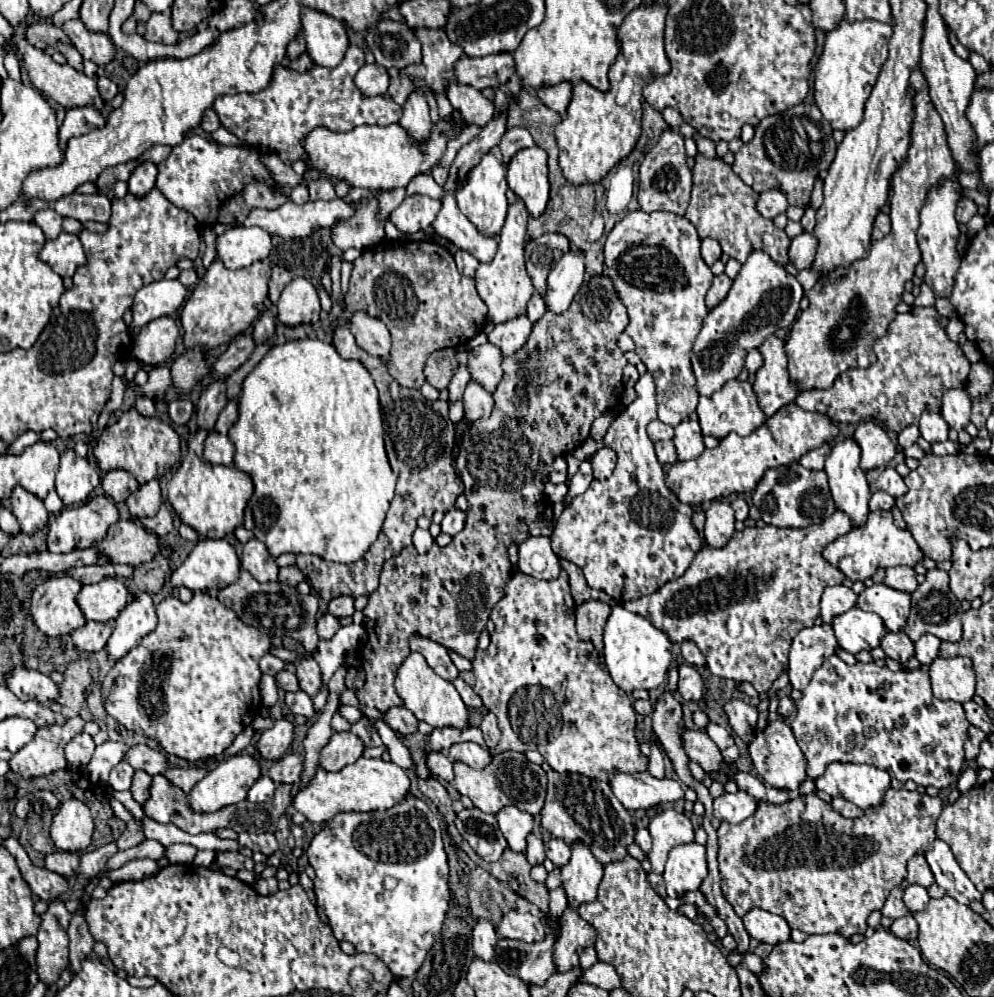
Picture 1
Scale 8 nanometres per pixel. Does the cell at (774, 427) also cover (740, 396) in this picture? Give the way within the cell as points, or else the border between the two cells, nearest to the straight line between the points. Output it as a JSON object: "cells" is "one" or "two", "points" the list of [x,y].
{"cells":"two","points":[[719,440],[722,440],[731,432],[736,432],[741,436],[750,435],[752,431],[755,431],[762,423],[765,423],[767,418]]}

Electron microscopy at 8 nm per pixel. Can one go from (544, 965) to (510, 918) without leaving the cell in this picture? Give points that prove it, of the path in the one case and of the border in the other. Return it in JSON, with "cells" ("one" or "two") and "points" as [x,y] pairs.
{"cells":"two","points":[[499,938],[527,941],[528,943],[540,942],[546,938],[548,927]]}

